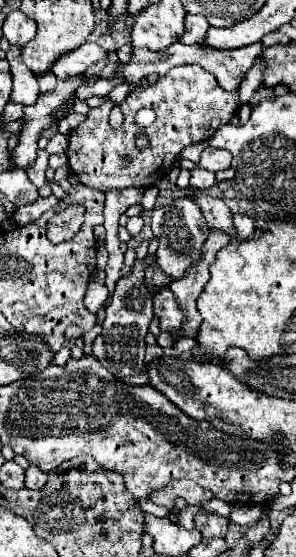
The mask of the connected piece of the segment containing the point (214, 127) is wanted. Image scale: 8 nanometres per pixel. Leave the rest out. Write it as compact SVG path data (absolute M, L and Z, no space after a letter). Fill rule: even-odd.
M191 64L169 70L147 88L133 88L125 102L121 102L119 106L125 114L125 122L121 128L115 130L109 126L107 118L111 106L107 106L105 102L99 108L91 108L85 120L69 134L67 158L71 172L79 178L81 184L101 192L155 186L169 174L171 166L185 146L209 140L219 130L219 126L231 122L231 118L239 110L239 90L227 92L219 86L217 78L211 72L203 70L197 64ZM143 106L155 110L157 114L157 120L149 128L141 128L135 124L135 112ZM137 134L145 134L149 138L149 146L139 150L135 144ZM127 156L131 158L129 168L125 168Z

